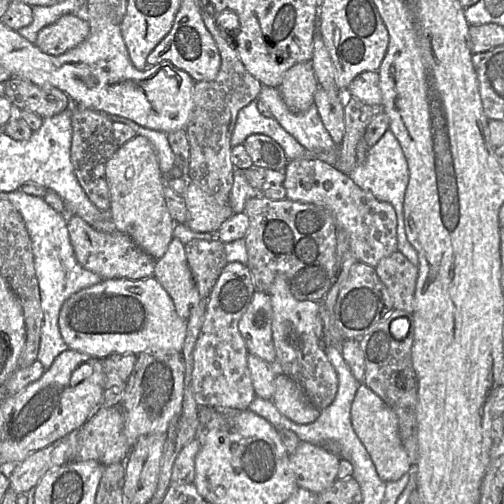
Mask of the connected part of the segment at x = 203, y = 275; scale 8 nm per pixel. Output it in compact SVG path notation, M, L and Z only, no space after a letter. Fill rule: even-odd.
M215 236L212 239L193 239L185 245L188 265L201 299L209 297L228 263L224 244Z

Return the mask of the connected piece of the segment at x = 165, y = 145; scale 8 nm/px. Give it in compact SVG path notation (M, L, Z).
M112 114L106 115L114 122L121 122L131 127L137 135L146 137L157 155L162 174L170 173L175 165L175 156L164 132L145 128L134 121Z

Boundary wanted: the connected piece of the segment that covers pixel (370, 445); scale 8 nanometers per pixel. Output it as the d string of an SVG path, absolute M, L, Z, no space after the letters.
M361 383L352 402L351 423L354 432L368 452L379 478L385 483L399 480L412 470L402 444L395 412L371 389Z

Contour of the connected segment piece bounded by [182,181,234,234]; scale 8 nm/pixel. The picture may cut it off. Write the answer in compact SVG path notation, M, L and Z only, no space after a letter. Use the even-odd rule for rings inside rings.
M192 181L182 197L188 210L185 225L194 232L217 234L222 224L234 214L229 203L219 204Z

